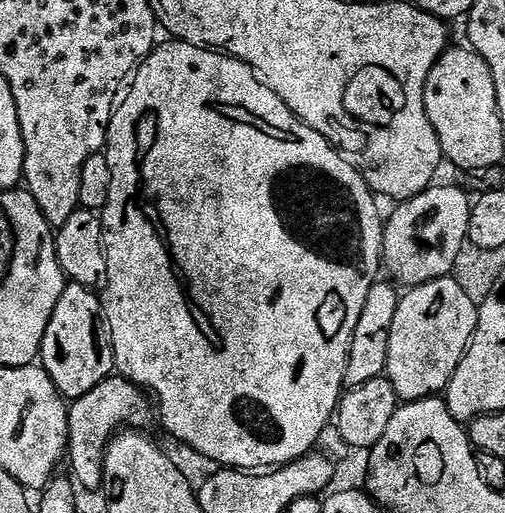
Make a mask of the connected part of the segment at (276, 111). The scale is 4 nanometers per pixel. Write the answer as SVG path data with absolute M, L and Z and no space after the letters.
M167 40L167 43L156 45L151 54L135 71L129 82L129 89L125 97L116 105L115 113L111 115L111 123L107 129L107 144L105 153L109 160L109 172L113 172L113 184L109 184L109 200L101 212L103 219L103 247L107 249L107 280L105 289L101 294L103 304L103 317L105 319L105 330L111 339L111 347L115 353L115 370L127 381L135 383L136 386L153 395L157 403L157 418L163 421L163 426L179 442L184 442L191 450L196 450L203 458L208 458L219 468L230 468L233 470L245 470L248 472L263 472L268 468L288 466L290 462L304 458L306 454L312 453L323 434L327 425L332 425L339 408L339 399L344 393L345 387L343 377L347 367L349 356L349 344L353 340L353 328L357 328L357 319L361 317L361 308L365 308L365 296L369 296L369 288L380 277L381 263L383 261L383 228L384 222L381 216L377 216L376 194L365 184L363 177L344 160L343 155L332 146L321 132L313 132L291 111L273 92L268 88L262 78L250 70L245 63L236 58L230 58L218 50L209 50L205 46L194 46L188 42L178 40Z

